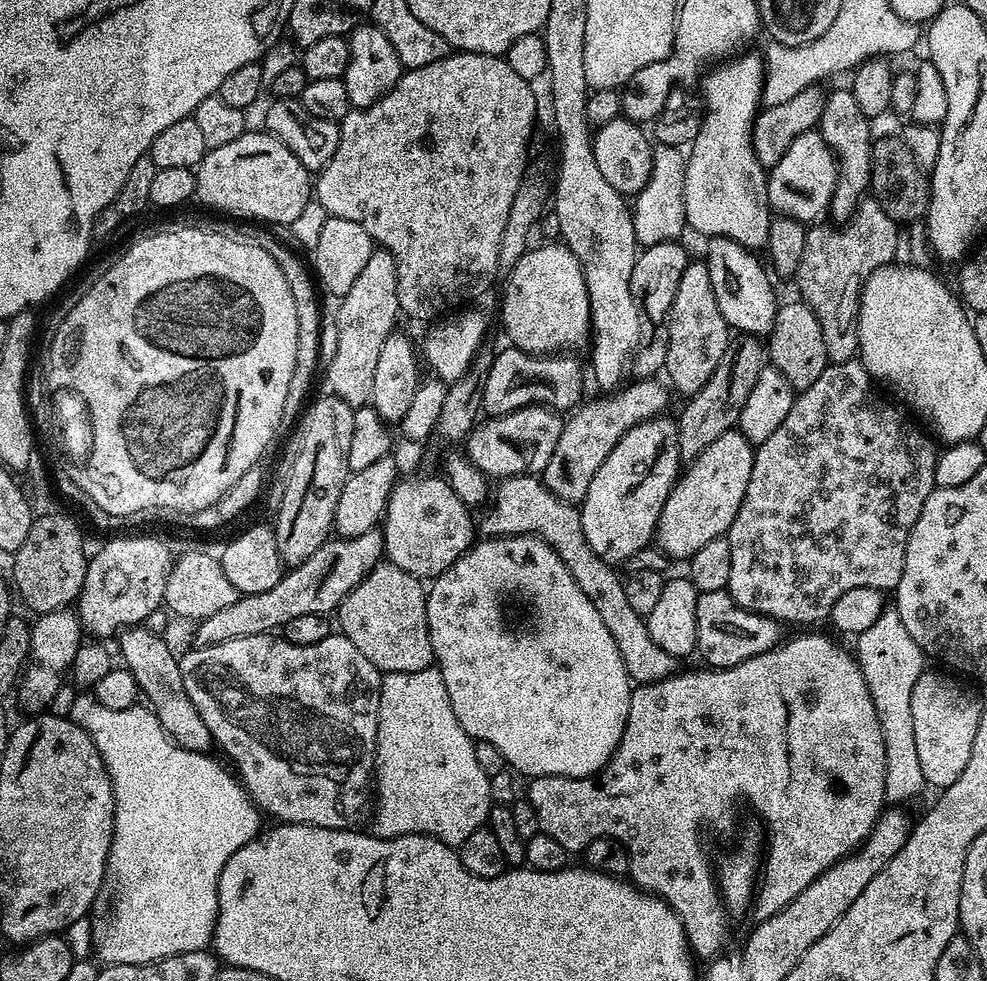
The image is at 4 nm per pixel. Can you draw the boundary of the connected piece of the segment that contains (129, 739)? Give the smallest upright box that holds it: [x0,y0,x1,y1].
[66,694,262,965]

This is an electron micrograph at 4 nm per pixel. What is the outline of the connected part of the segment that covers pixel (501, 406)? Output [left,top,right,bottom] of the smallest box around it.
[480,346,586,417]

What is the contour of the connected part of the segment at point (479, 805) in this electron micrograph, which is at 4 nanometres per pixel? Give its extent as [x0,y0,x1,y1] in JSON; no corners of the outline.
[371,666,494,846]

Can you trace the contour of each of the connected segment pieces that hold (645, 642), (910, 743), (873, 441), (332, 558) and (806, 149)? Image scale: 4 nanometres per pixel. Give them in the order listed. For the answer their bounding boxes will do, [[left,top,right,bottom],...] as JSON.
[[479,474,677,685],[854,606,926,806],[727,358,938,626],[191,531,383,648],[768,130,840,222]]

